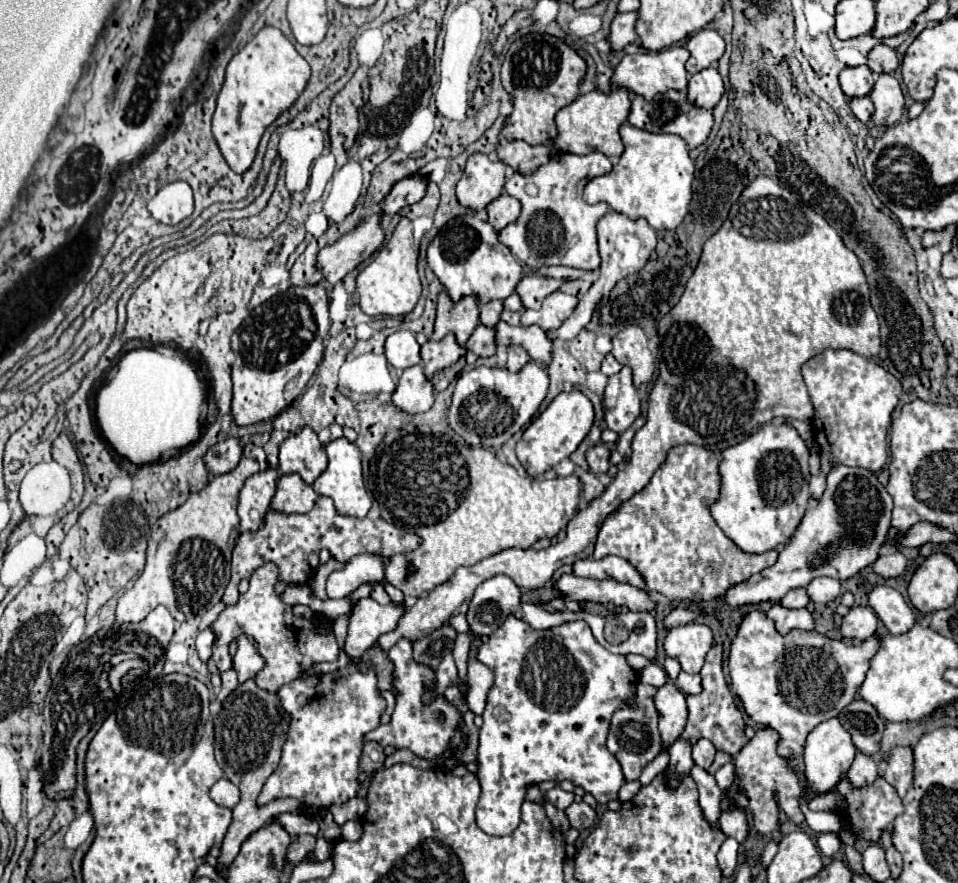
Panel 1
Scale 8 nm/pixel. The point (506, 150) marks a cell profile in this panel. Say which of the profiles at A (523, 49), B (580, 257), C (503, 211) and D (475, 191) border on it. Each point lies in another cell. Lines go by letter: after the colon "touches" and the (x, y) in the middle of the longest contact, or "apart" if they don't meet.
A: touches (522, 140)
B: touches (537, 169)
C: apart
D: touches (500, 160)

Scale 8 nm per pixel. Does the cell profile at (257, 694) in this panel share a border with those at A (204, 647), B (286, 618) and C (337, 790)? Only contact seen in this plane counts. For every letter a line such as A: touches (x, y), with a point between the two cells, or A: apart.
A: apart
B: touches (263, 688)
C: touches (278, 763)

